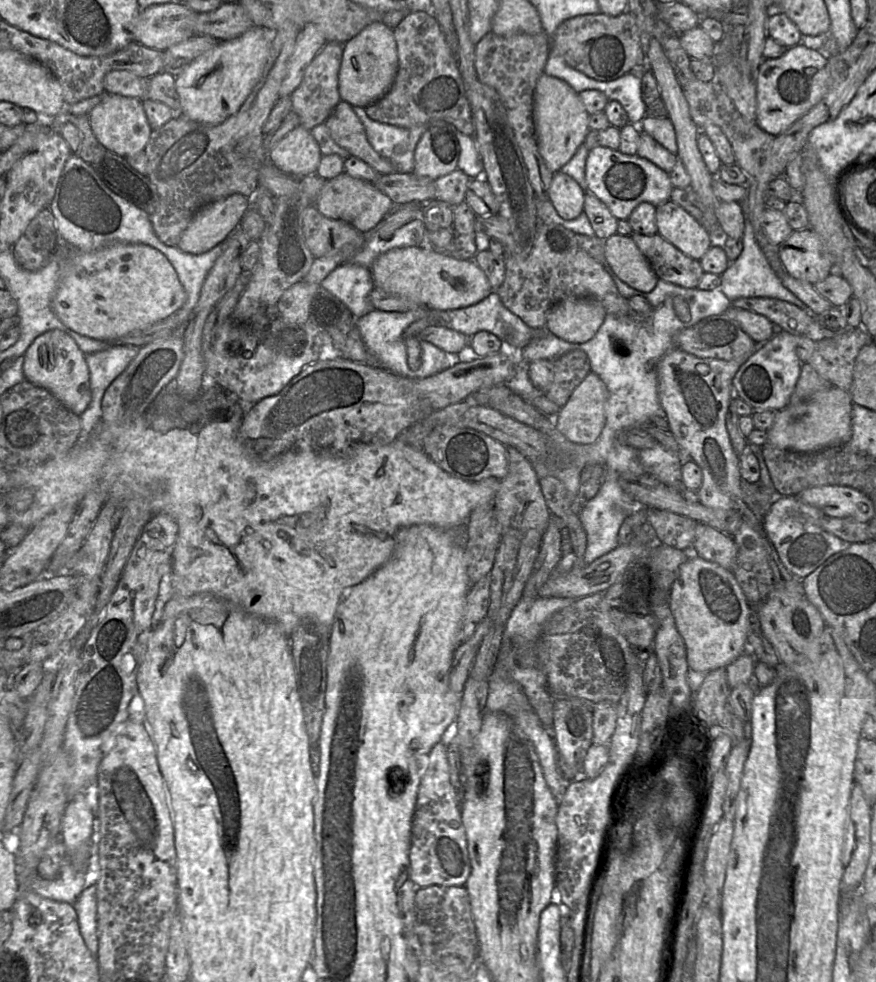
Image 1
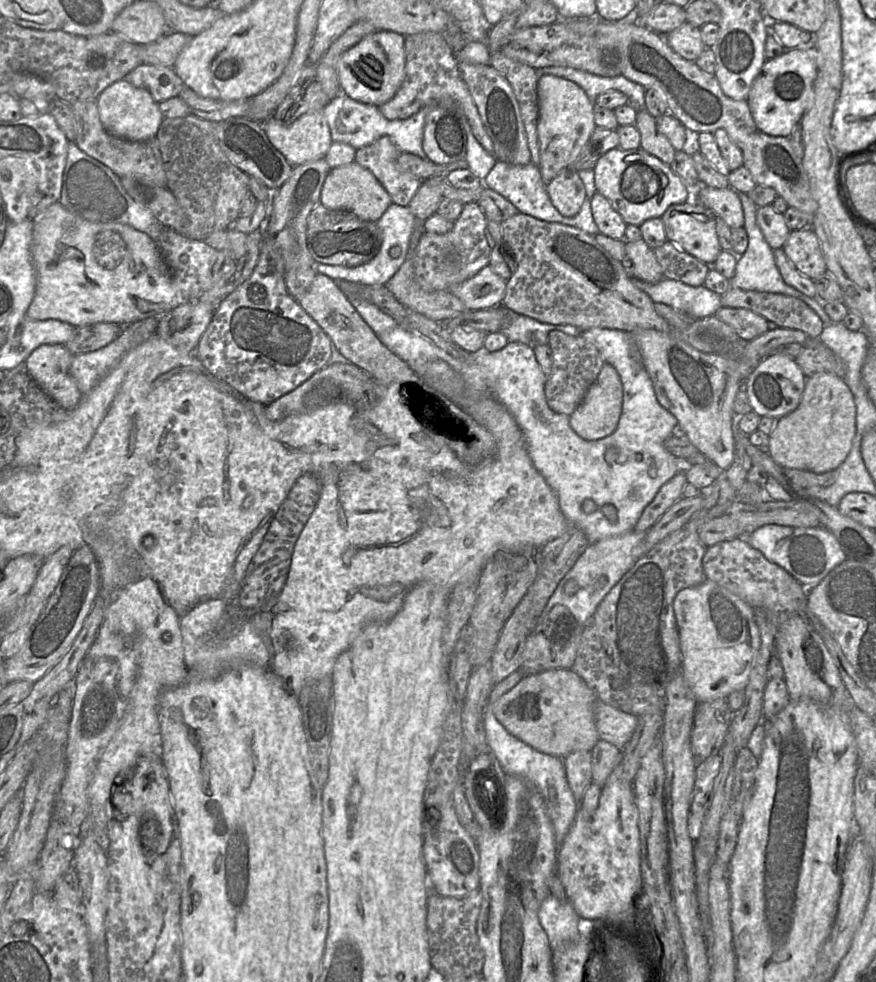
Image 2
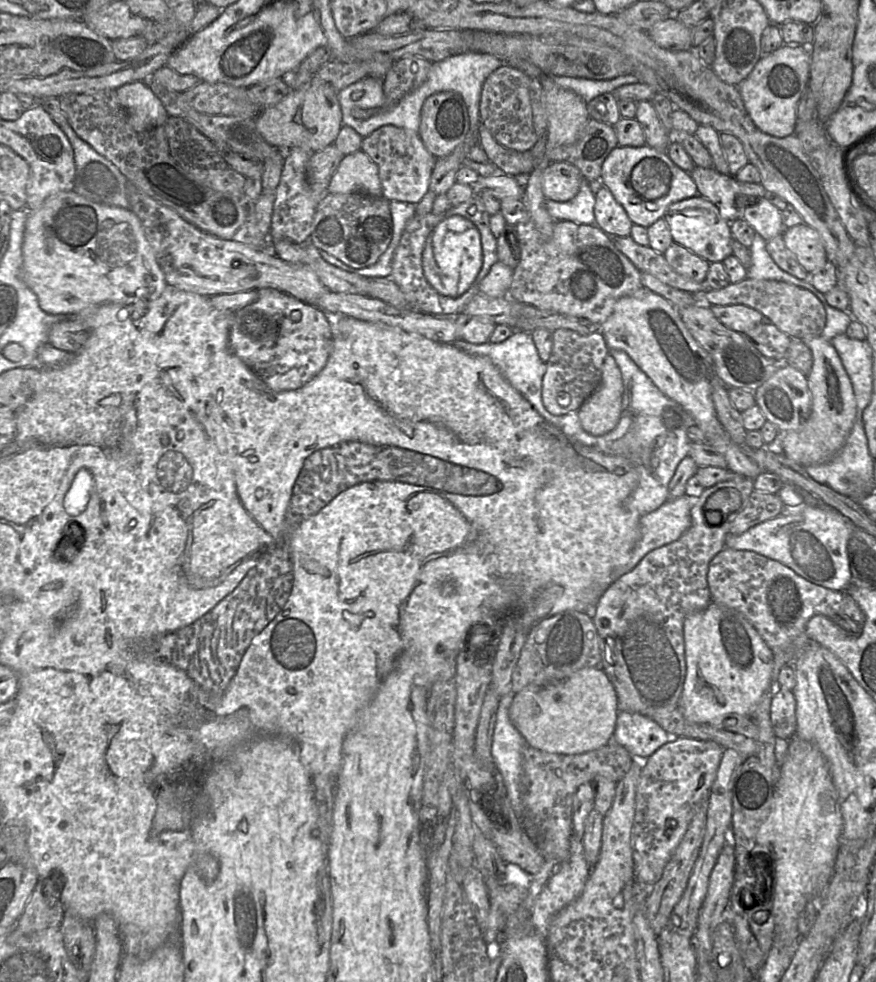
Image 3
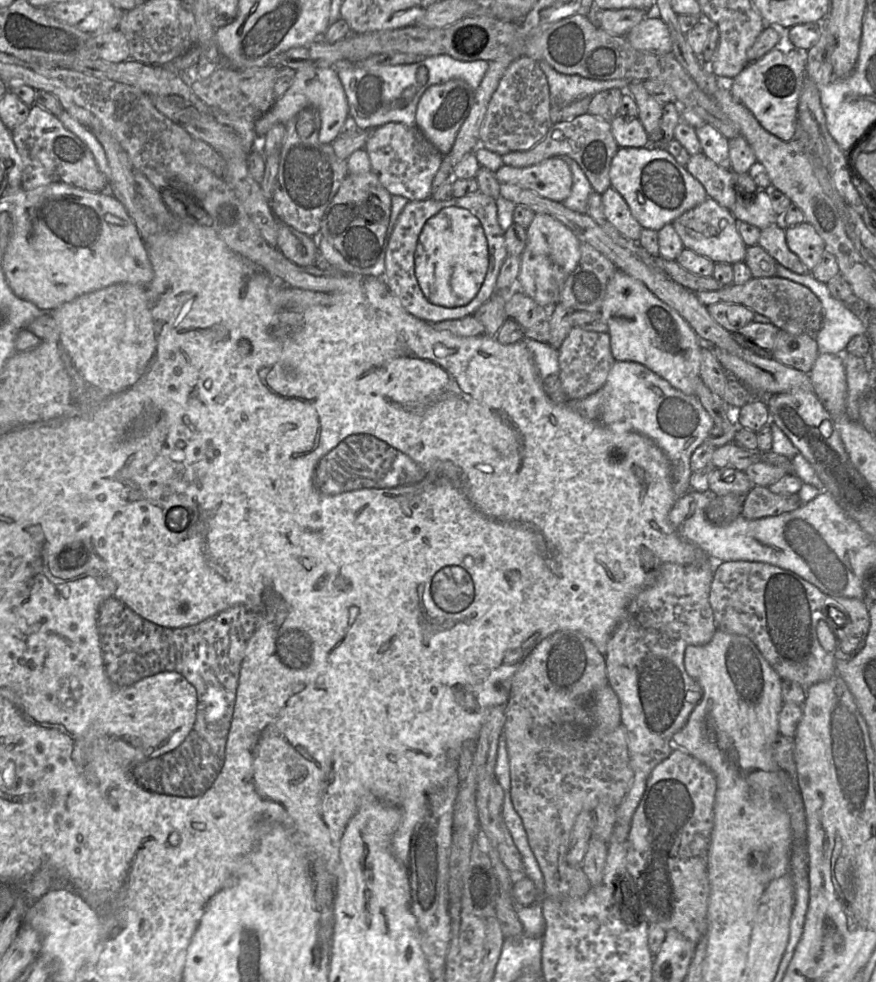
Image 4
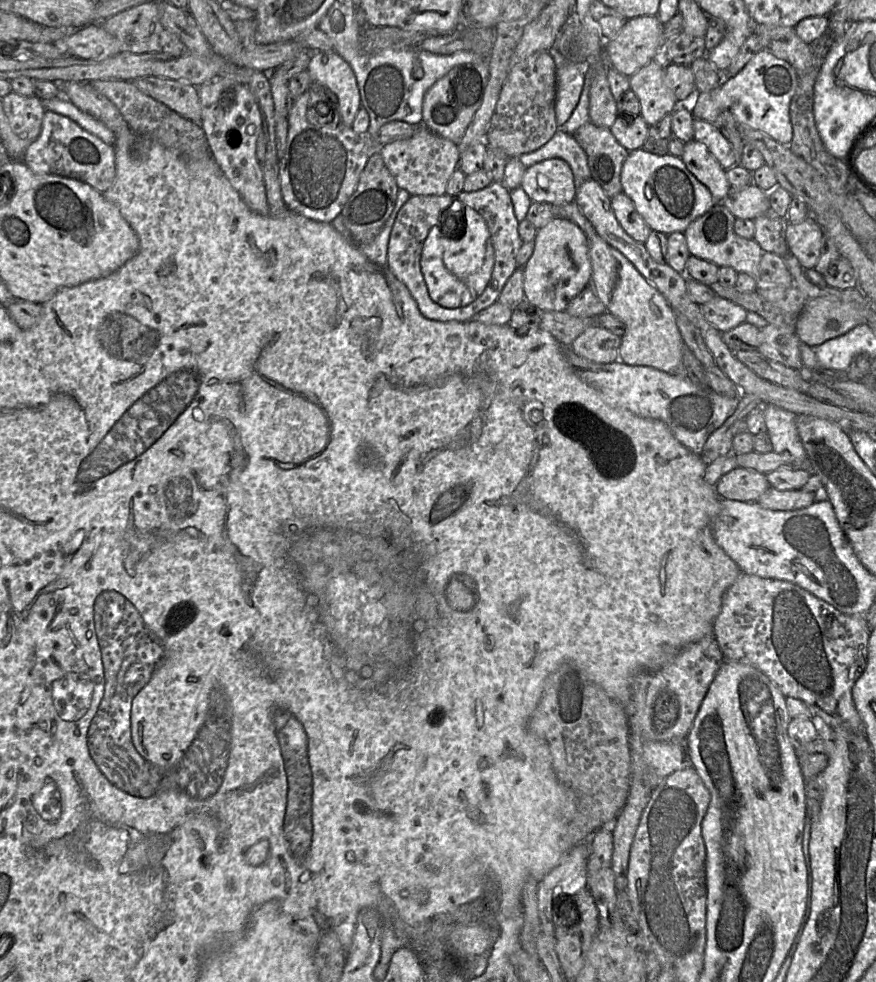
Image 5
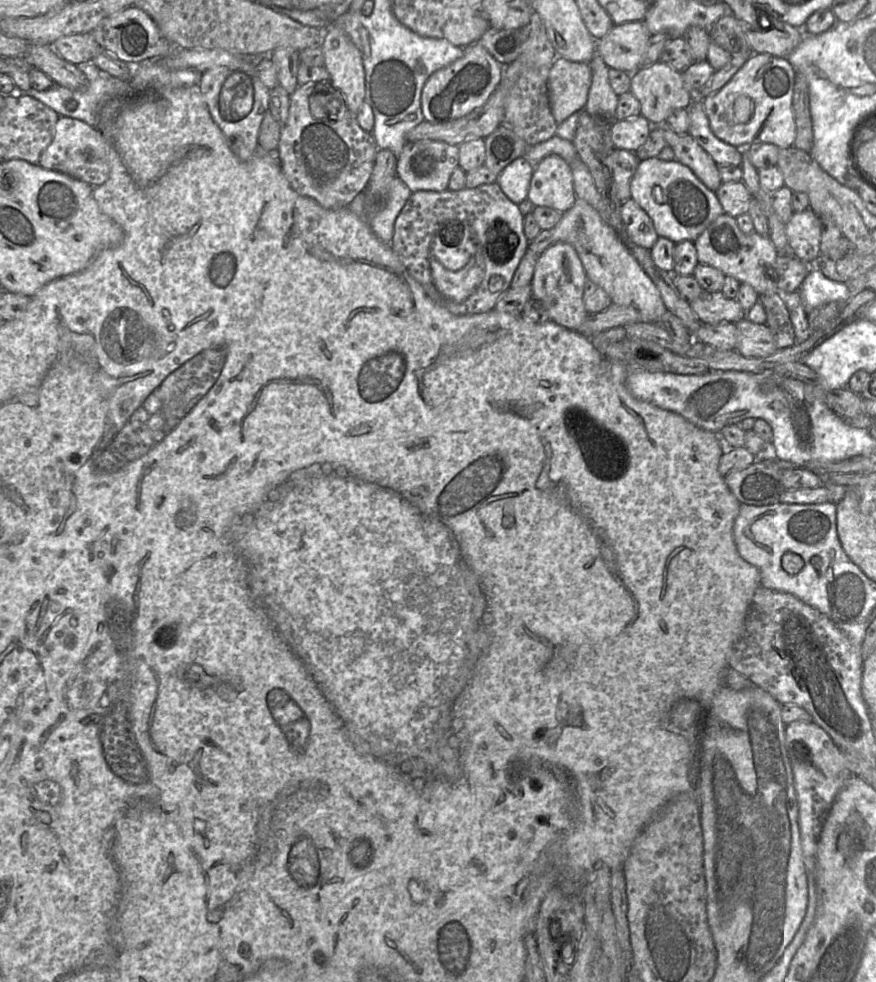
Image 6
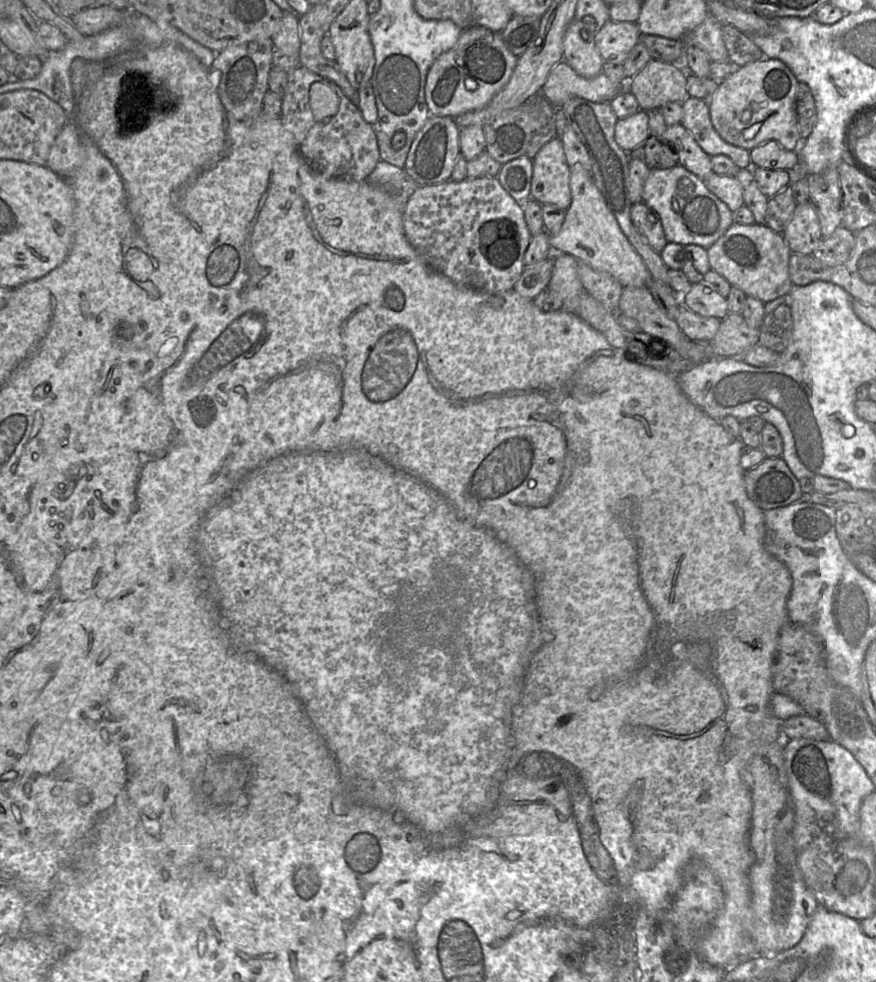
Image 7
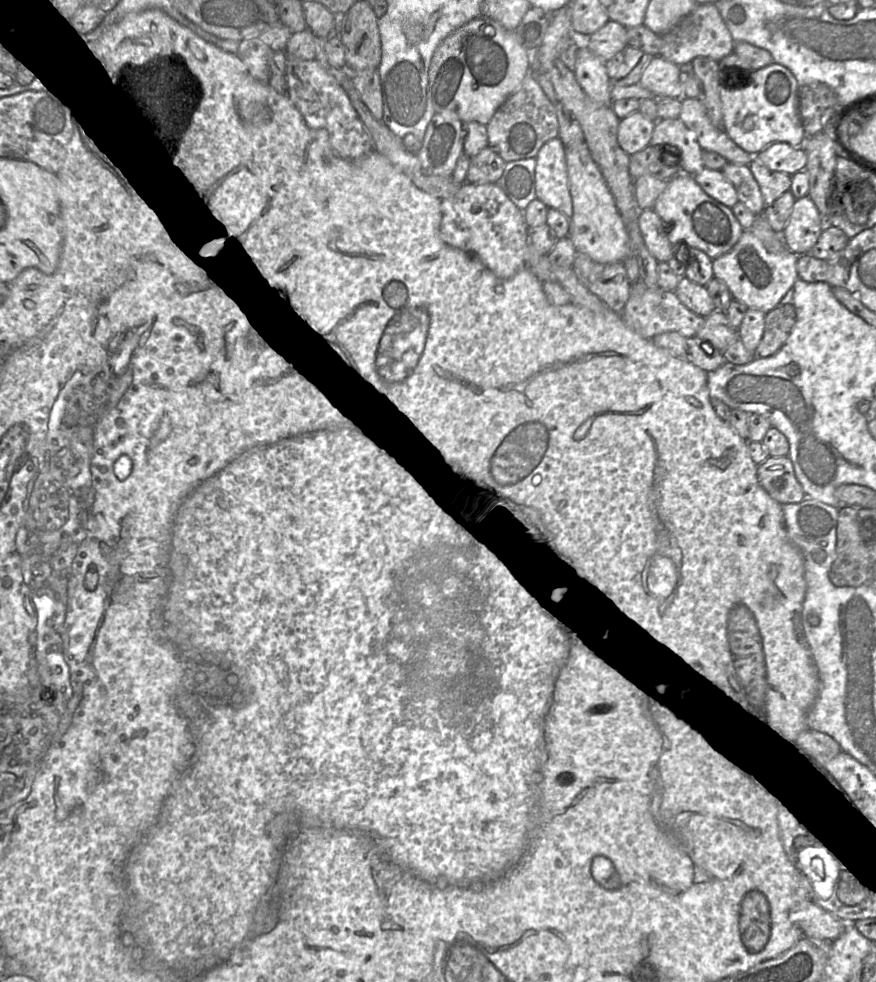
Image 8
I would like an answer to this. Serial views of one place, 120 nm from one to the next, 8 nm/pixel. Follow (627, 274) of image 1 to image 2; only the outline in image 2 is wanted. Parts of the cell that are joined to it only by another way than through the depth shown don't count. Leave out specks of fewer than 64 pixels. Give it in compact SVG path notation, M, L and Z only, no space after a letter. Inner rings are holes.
M643 240L625 241L625 255L632 267L632 275L639 280L656 283L664 278L654 250Z

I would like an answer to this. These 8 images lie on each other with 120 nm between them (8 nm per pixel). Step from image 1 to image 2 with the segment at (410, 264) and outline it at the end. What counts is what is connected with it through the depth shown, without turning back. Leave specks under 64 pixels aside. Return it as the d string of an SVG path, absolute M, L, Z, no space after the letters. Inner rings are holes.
M489 266L474 276L457 284L451 290L468 310L492 308L502 305L507 280L497 275Z

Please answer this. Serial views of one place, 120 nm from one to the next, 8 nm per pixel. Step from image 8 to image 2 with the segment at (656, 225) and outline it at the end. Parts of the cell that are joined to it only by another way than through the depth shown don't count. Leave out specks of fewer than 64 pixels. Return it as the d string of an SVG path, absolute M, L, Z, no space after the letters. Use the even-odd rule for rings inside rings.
M596 192L591 198L593 220L599 232L613 239L625 239L626 223L621 215L612 207L610 201Z

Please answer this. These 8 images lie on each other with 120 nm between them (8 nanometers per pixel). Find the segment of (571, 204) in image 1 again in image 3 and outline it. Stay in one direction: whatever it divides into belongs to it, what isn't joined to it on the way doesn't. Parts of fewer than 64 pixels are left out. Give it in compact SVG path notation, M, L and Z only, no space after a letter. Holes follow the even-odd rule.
M555 161L546 166L542 174L542 191L547 200L567 202L579 192L584 177L577 167Z

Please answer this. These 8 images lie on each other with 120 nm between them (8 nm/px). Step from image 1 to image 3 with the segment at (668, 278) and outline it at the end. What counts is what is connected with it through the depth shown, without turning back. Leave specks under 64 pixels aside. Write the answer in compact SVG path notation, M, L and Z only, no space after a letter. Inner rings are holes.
M676 243L663 256L676 273L697 283L705 282L710 265L707 260Z

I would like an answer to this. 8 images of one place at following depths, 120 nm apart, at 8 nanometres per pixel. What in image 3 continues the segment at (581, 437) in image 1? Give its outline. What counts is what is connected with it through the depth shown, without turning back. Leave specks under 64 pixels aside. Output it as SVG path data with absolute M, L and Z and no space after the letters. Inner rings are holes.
M608 354L603 362L598 387L578 411L583 430L592 436L602 436L612 431L621 417L623 393L620 369Z

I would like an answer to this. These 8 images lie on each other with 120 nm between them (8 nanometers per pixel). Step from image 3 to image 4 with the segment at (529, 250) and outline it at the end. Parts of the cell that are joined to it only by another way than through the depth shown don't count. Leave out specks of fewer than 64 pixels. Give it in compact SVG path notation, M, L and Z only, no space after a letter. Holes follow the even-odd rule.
M580 243L581 258L566 279L559 303L577 311L599 312L609 281L618 270L590 244Z

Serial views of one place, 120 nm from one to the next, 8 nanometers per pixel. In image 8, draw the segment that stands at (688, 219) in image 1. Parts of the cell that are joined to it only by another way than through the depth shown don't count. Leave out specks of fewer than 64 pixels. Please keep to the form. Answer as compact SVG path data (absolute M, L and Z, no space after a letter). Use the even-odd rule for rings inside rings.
M746 229L730 251L713 260L713 274L727 285L734 299L767 313L781 305L781 299L797 280L798 256L789 249L769 252L752 231Z

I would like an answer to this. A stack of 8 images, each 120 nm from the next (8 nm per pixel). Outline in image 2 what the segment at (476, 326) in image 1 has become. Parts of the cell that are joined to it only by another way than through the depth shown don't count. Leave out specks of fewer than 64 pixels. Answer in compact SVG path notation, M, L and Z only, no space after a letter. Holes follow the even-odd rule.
M518 314L512 323L501 330L509 341L523 343L530 348L549 344L549 334L557 330L553 324L539 322L533 318Z

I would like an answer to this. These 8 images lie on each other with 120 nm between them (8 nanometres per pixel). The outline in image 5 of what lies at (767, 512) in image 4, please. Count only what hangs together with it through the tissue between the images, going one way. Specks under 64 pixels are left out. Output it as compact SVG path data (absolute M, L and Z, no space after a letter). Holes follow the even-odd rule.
M770 487L758 499L763 508L775 511L792 511L806 508L815 502L814 492L804 490L777 490Z

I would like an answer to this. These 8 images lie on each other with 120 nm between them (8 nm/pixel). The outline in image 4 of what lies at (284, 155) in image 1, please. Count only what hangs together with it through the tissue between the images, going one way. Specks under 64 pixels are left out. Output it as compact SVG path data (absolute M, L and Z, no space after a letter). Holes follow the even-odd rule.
M309 66L296 71L293 83L285 94L277 98L273 106L255 120L254 127L258 138L264 138L275 124L286 124L307 107L315 108L319 112L320 127L318 138L321 143L330 144L339 137L340 131L349 117L349 105L343 85L334 66Z

